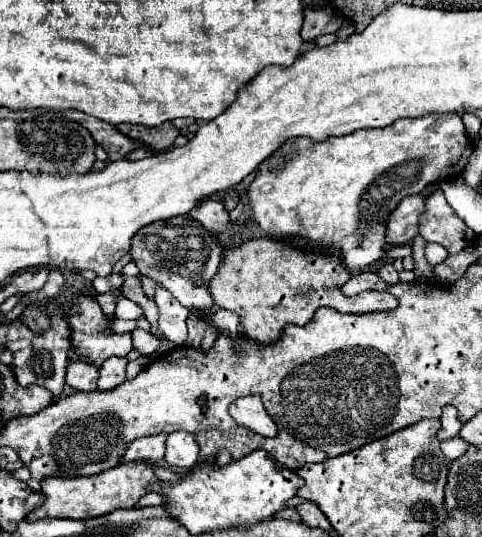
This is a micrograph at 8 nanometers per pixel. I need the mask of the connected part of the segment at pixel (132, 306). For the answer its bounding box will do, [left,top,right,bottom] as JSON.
[116,296,144,318]

